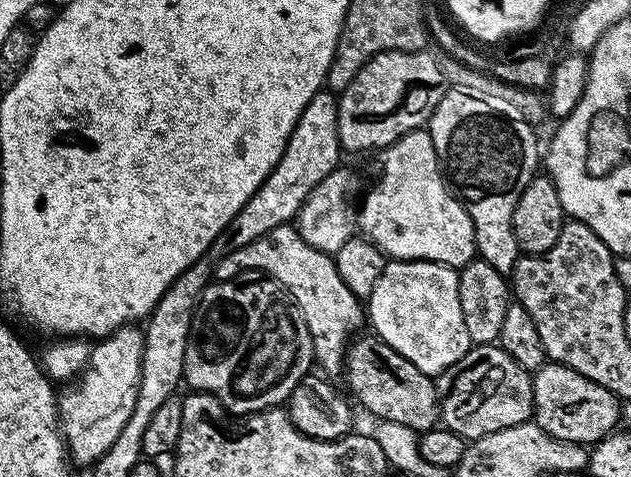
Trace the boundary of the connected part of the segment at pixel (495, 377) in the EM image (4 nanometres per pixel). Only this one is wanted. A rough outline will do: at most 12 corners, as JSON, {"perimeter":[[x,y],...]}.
{"perimeter":[[500,344],[436,378],[466,442],[533,416],[532,376]]}

